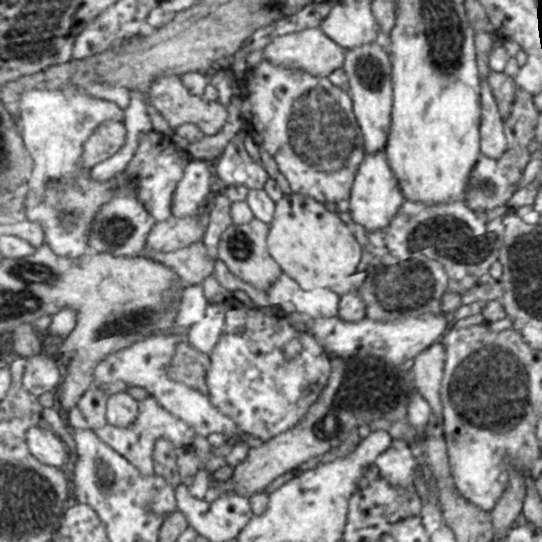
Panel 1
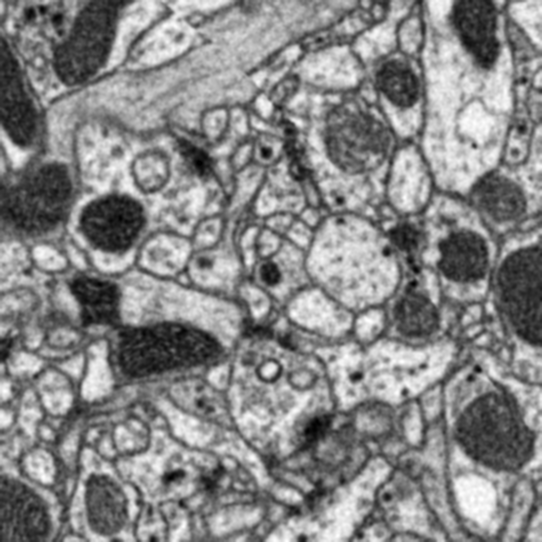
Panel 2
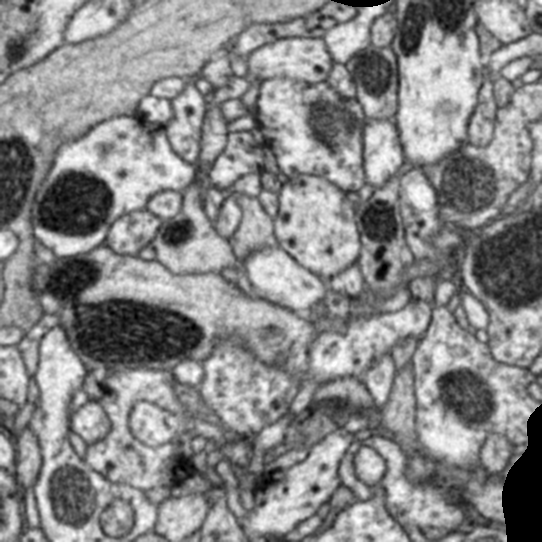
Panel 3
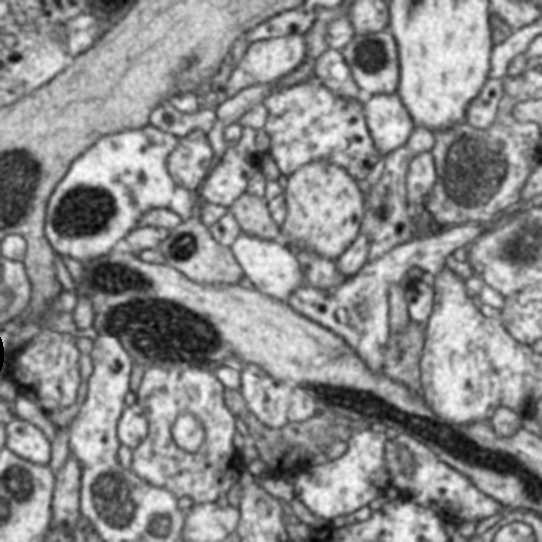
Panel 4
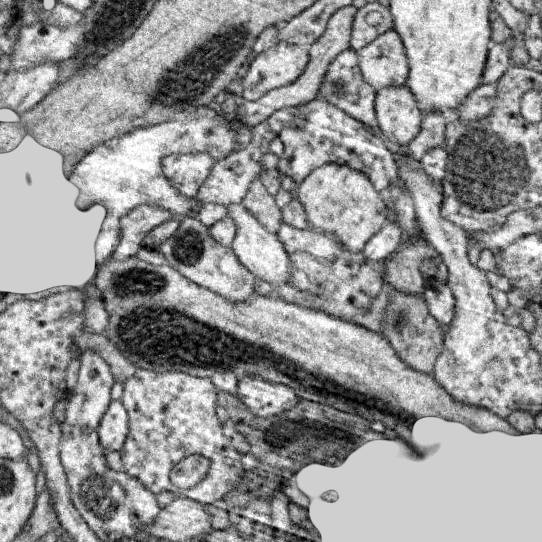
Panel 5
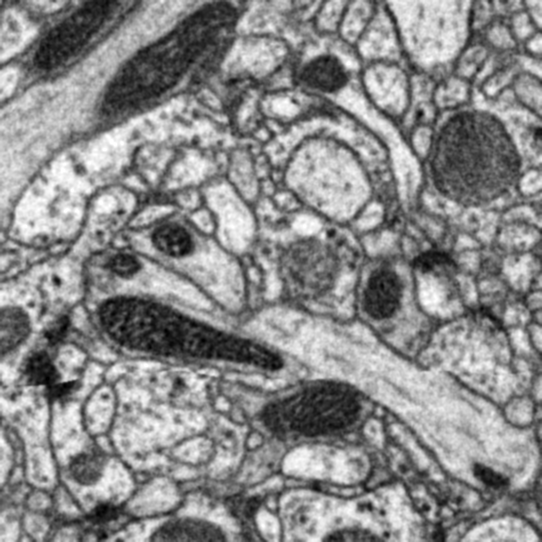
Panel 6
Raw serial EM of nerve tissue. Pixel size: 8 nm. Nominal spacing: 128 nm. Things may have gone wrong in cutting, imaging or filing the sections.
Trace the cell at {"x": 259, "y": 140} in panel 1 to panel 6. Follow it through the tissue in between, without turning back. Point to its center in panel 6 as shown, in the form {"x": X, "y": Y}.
{"x": 333, "y": 123}

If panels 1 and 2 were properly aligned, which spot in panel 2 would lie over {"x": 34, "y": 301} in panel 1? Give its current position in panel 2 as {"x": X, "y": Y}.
{"x": 75, "y": 317}

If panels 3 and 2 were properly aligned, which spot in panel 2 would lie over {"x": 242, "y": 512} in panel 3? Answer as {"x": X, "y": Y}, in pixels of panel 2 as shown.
{"x": 277, "y": 532}

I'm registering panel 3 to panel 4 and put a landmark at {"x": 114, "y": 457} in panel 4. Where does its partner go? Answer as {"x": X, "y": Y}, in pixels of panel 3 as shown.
{"x": 68, "y": 455}

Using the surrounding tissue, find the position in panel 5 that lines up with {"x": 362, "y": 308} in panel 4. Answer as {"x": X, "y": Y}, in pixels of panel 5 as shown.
{"x": 377, "y": 306}

